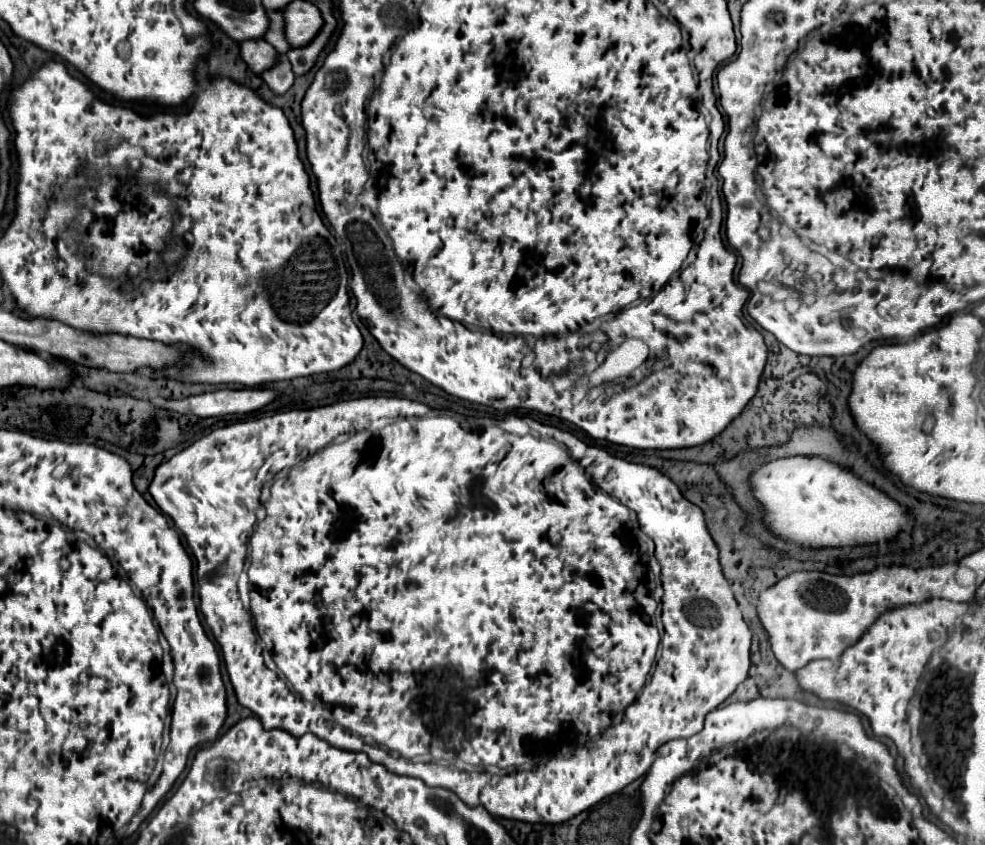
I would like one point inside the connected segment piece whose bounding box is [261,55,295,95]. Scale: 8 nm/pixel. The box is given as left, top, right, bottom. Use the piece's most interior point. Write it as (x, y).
(280, 78)

